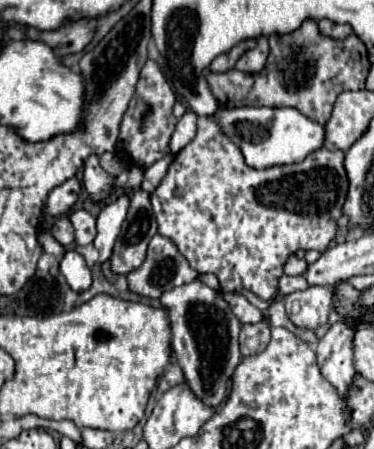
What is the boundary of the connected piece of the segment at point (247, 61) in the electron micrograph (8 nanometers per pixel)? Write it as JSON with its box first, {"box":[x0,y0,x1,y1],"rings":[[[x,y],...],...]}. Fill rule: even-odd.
{"box":[236,37,268,73],"rings":[[[258,37],[258,45],[254,49],[246,51],[238,59],[236,69],[244,71],[244,73],[260,73],[266,65],[266,59],[268,59],[268,41],[266,41],[266,37]]]}

